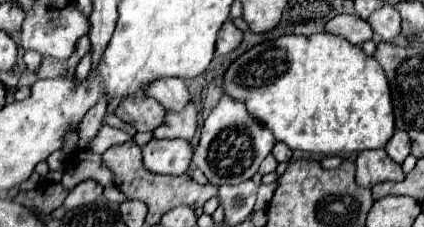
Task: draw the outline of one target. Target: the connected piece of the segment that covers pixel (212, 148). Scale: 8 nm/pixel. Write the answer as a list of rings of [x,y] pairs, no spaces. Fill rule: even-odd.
[[[223,95],[219,105],[211,111],[211,115],[205,119],[205,125],[201,129],[199,145],[193,153],[193,165],[203,171],[203,175],[213,185],[237,185],[247,179],[251,179],[261,161],[271,153],[275,145],[275,137],[271,131],[263,129],[245,109],[241,101],[233,101],[231,97]]]

